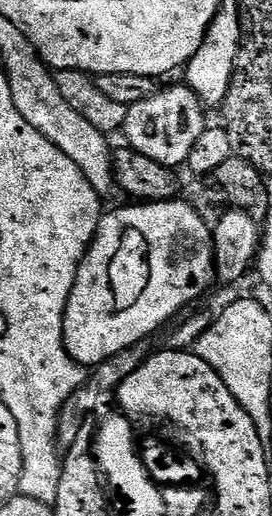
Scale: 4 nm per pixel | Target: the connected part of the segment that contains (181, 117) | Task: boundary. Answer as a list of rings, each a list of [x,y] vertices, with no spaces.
[[[186,84],[171,86],[168,90],[160,89],[149,100],[143,100],[141,104],[127,107],[127,119],[121,134],[122,137],[127,137],[126,145],[141,156],[149,156],[149,160],[157,160],[157,164],[179,168],[186,163],[189,152],[193,152],[193,144],[197,144],[201,132],[207,130],[209,119],[203,113],[205,113],[205,107],[200,102],[199,95],[192,92],[190,86]]]

